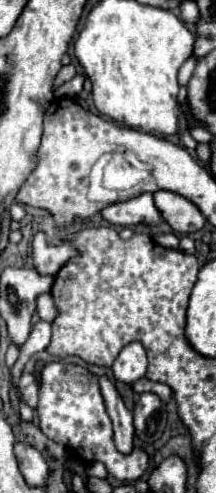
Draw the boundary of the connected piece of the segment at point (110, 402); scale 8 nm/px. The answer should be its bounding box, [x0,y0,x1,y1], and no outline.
[99,376,133,454]

